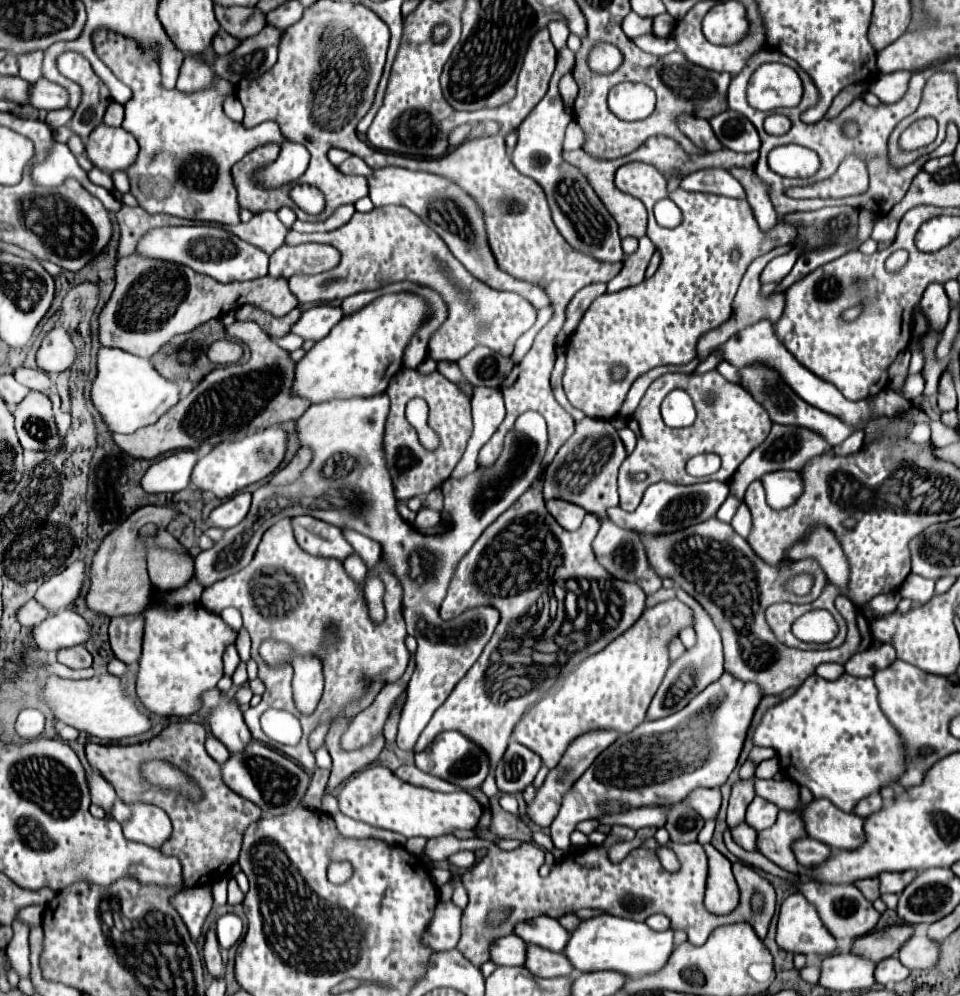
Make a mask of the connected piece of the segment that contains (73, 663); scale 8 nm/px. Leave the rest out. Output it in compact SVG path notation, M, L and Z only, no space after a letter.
M69 647L69 649L61 649L57 653L57 661L71 667L71 669L89 669L93 665L93 657L87 649L83 647Z

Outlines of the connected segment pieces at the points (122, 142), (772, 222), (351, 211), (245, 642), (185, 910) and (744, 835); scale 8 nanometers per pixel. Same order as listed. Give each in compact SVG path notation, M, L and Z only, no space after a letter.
M103 123L91 133L85 147L93 165L107 173L127 171L139 153L139 145L133 135L123 127L109 127Z
M733 167L733 169L729 169L729 173L745 187L747 201L749 201L753 213L755 213L759 227L763 231L771 231L771 227L775 227L779 219L777 219L777 213L775 213L769 197L767 197L767 187L757 179L753 169Z
M342 205L339 207L327 221L321 223L305 223L305 221L295 221L293 229L295 231L335 231L339 227L343 227L345 223L349 223L353 219L355 213L361 213L355 210L354 205Z
M241 629L237 633L235 647L237 647L237 651L239 651L239 655L241 655L243 661L249 661L251 659L251 639L249 639L249 633L245 629Z
M195 887L195 889L187 889L181 891L175 899L173 899L175 909L179 911L179 915L183 917L191 937L197 941L203 929L203 923L213 907L213 897L211 897L211 887Z
M741 823L739 827L731 829L731 835L735 843L741 845L745 851L757 851L757 831L747 823Z

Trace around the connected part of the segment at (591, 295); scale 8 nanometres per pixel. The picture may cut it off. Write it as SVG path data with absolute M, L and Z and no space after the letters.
M593 283L593 285L583 287L583 291L579 291L579 293L571 299L571 303L569 303L569 307L567 307L567 321L565 321L565 327L563 327L561 335L557 337L557 343L563 341L567 335L571 335L571 333L575 331L575 327L579 325L581 317L583 317L585 311L587 311L587 307L589 307L599 295L603 295L605 291L607 291L607 285L605 285L605 283Z

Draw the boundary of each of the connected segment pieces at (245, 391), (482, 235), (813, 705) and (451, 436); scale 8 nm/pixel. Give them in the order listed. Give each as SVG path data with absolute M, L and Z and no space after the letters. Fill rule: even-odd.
M251 321L229 325L227 333L241 339L251 347L251 359L243 365L227 365L213 369L181 403L167 411L157 423L147 425L133 435L113 435L115 443L133 457L153 459L161 453L175 449L199 449L205 441L211 445L223 441L237 441L251 429L261 429L273 423L285 423L299 419L307 411L309 403L303 397L293 395L295 361L289 351L279 349L279 345Z
M331 149L329 161L339 167L341 173L361 173L369 181L369 197L375 207L385 205L403 205L417 213L435 233L449 245L451 253L465 265L465 269L477 277L479 281L487 283L489 287L497 291L515 291L521 297L527 297L531 303L545 303L549 301L545 291L535 287L533 283L519 281L505 271L499 271L499 265L495 263L495 255L491 255L491 247L487 243L487 231L485 231L485 219L481 207L467 195L459 185L451 183L449 179L425 171L409 171L403 167L383 167L383 169L369 169L361 157L351 157L343 149Z
M843 673L835 681L825 681L811 675L793 697L767 709L753 731L753 745L775 749L781 761L781 775L801 787L807 785L813 799L829 799L841 811L851 813L861 799L879 793L881 787L895 783L905 773L905 739L881 711L877 693L871 677L851 677Z
M407 369L407 391L387 391L387 395L391 397L391 413L387 419L383 441L397 499L411 499L429 495L431 491L439 491L441 483L451 475L451 471L463 457L467 437L471 435L471 395L461 391L439 371L423 375L413 369ZM413 397L421 397L429 403L429 427L439 435L441 441L435 451L427 451L419 443L415 427L411 427L405 419L405 403Z

